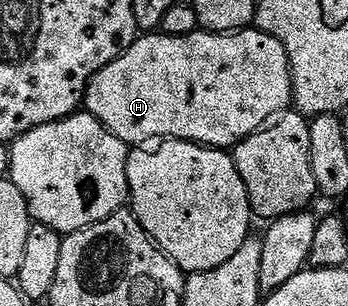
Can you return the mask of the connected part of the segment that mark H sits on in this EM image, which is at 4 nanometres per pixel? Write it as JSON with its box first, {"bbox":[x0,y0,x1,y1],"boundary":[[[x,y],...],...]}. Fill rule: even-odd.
{"bbox":[84,26,293,150],"boundary":[[[251,26],[240,32],[203,32],[199,30],[187,36],[139,35],[128,51],[120,54],[120,58],[116,58],[108,66],[104,66],[104,70],[100,70],[90,79],[90,85],[86,87],[84,108],[91,116],[95,116],[108,131],[116,134],[116,138],[120,138],[128,146],[146,146],[149,145],[149,140],[158,142],[163,138],[169,138],[188,140],[191,144],[204,144],[207,148],[230,150],[246,136],[251,136],[258,129],[267,127],[271,121],[281,116],[291,107],[293,98],[292,74],[284,46],[276,38],[272,38],[272,34],[261,32],[257,26]]]}

